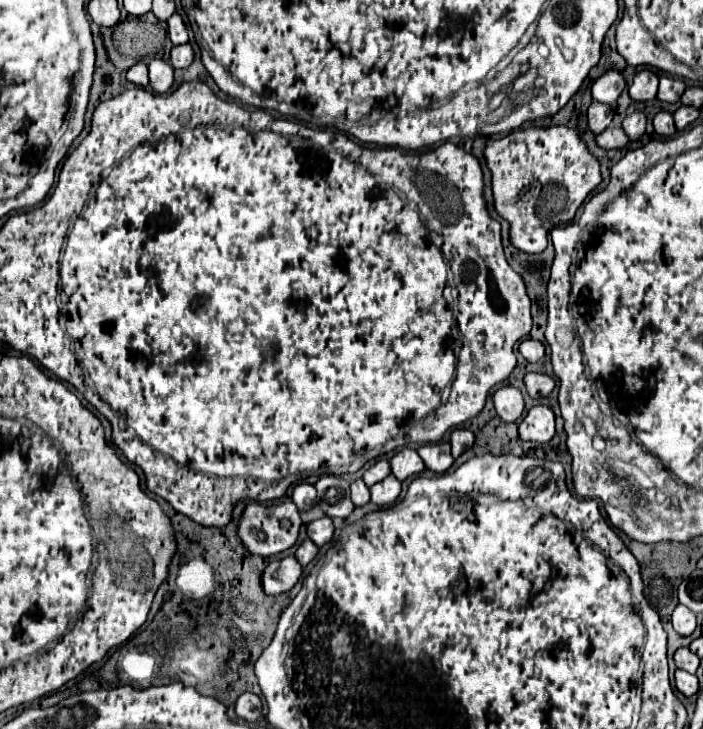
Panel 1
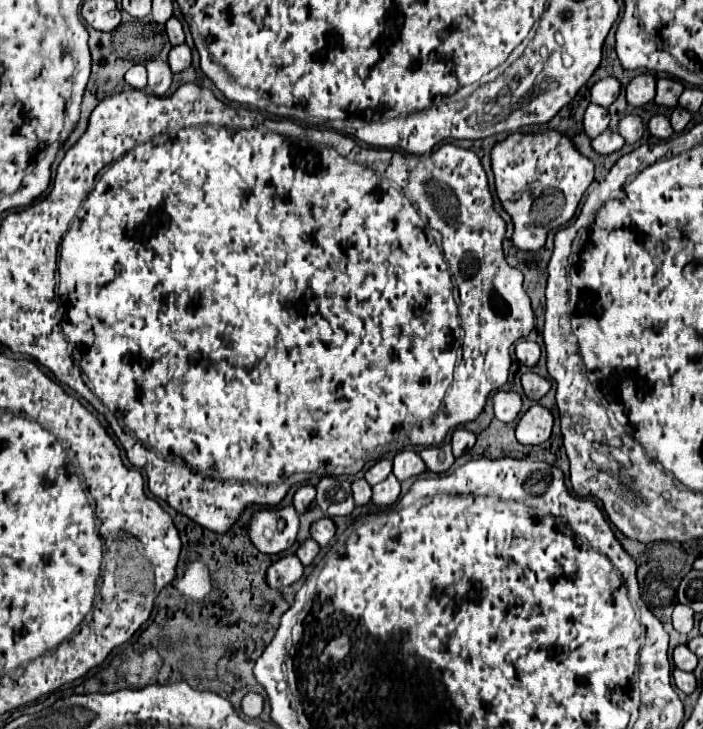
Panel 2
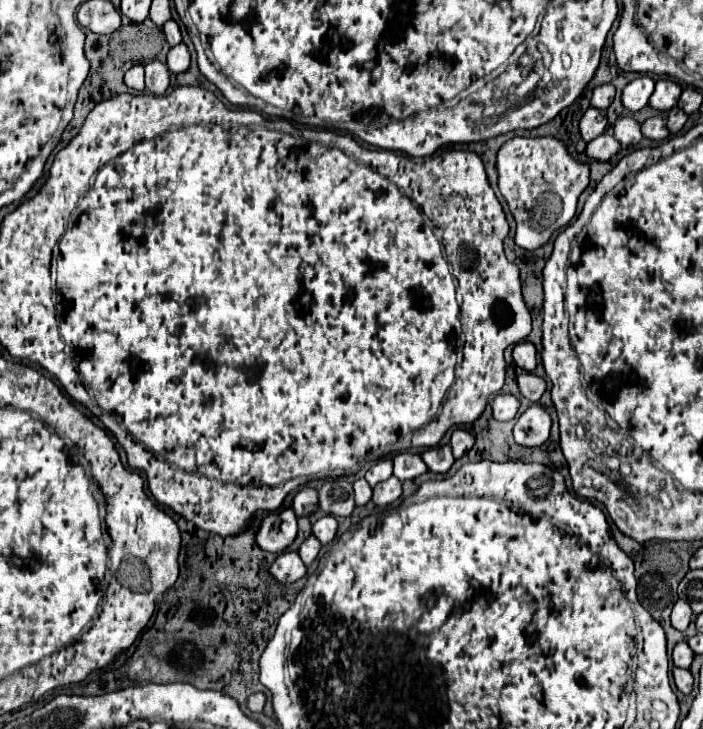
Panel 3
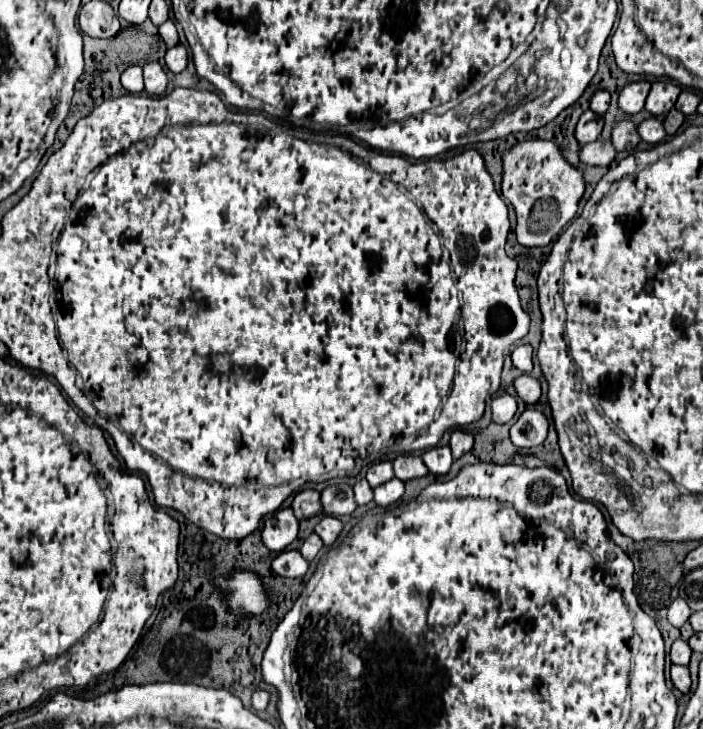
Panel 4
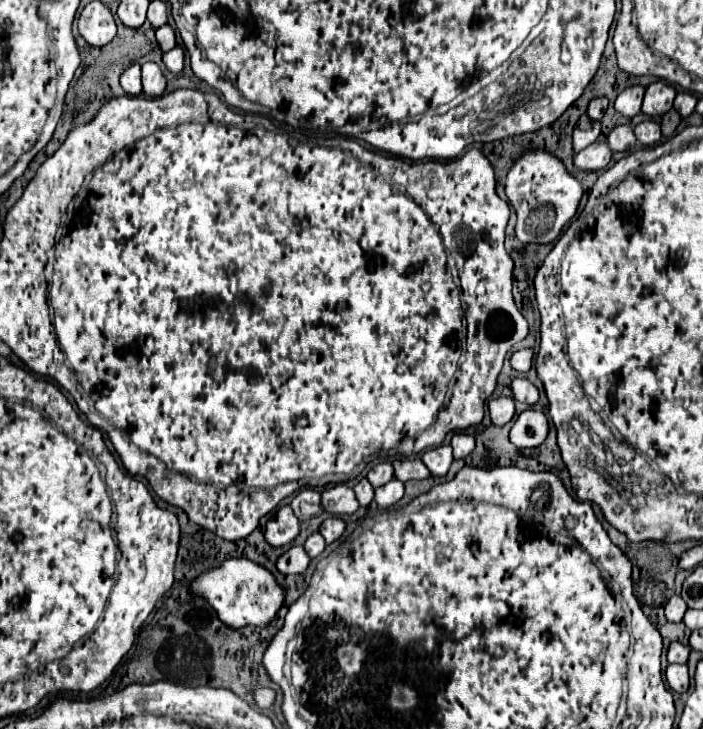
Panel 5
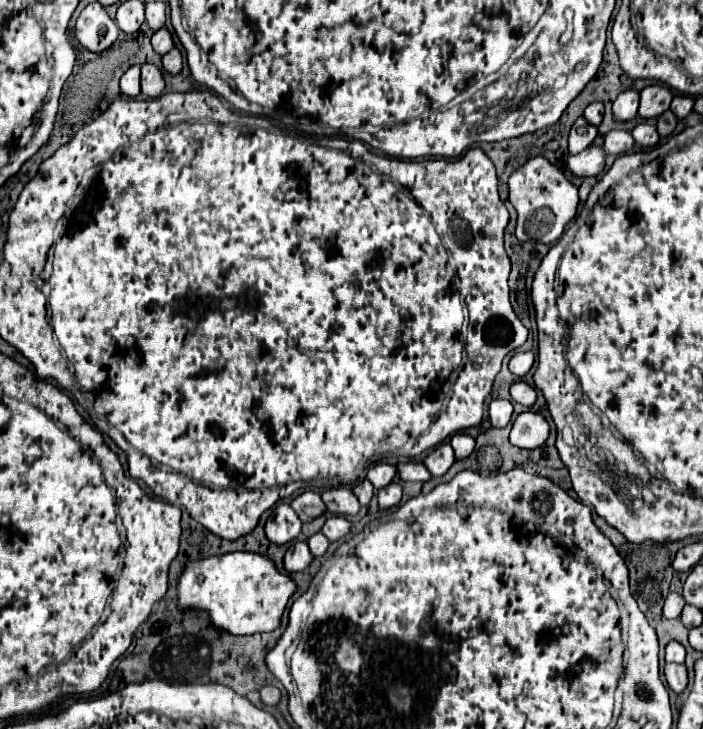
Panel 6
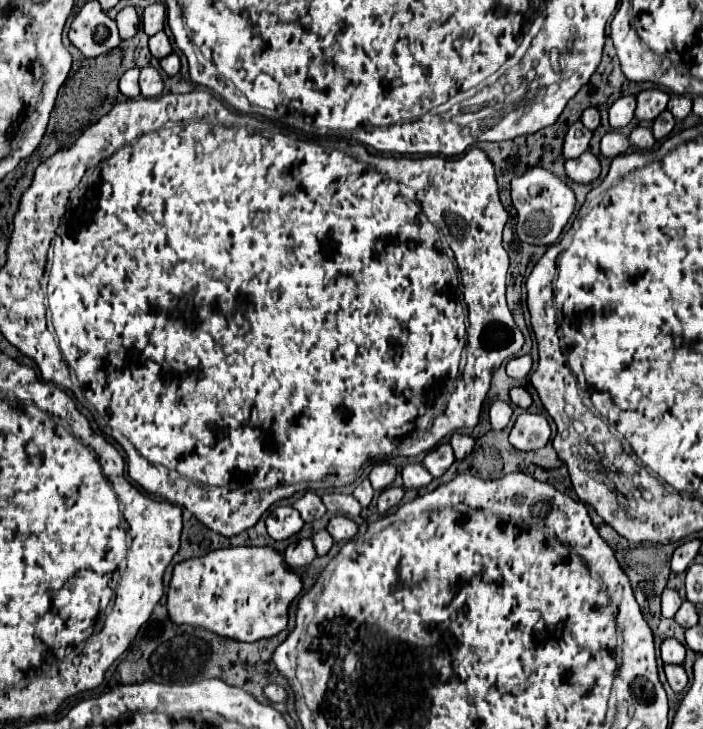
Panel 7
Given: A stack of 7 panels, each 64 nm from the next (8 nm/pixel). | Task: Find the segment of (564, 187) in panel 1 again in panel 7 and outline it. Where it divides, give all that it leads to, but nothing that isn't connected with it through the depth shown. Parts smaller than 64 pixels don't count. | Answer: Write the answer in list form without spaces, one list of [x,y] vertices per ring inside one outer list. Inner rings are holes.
[[[530,168],[524,176],[512,180],[512,204],[518,210],[516,234],[528,244],[554,244],[574,212],[574,192],[556,174],[544,168]]]

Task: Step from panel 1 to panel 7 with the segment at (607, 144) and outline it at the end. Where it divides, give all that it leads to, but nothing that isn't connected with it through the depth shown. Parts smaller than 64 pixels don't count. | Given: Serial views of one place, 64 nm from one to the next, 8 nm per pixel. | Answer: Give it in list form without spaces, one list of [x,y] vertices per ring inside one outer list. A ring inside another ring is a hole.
[[[584,152],[580,158],[566,160],[566,176],[578,184],[592,184],[600,176],[600,162],[594,154]]]

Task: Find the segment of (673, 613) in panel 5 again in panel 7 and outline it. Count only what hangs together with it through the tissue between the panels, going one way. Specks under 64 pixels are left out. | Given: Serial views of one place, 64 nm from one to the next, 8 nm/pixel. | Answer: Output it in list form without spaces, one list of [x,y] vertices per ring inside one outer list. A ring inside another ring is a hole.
[[[664,588],[664,592],[662,592],[662,616],[664,618],[674,618],[680,604],[682,604],[682,598],[678,596],[678,592],[670,590],[670,588]]]

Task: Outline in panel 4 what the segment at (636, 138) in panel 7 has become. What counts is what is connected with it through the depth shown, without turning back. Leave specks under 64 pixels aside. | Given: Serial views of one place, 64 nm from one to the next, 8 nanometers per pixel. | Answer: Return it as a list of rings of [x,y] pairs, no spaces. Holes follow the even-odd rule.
[[[648,118],[644,120],[640,126],[638,126],[638,134],[644,142],[648,144],[656,144],[656,142],[662,142],[666,138],[666,132],[664,132],[664,126],[658,118]]]

